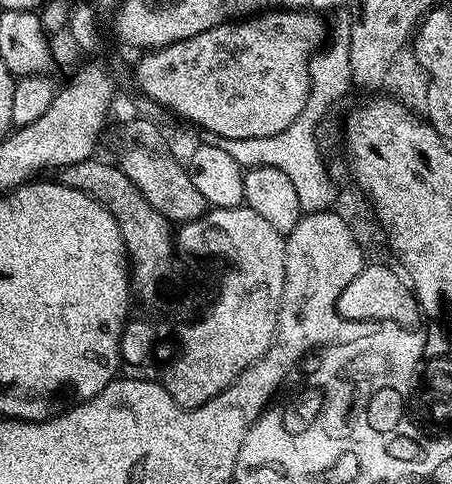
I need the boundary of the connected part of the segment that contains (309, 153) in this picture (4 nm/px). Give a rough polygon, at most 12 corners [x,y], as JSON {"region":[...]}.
{"region":[[312,60],[309,99],[285,131],[225,139],[244,170],[285,171],[307,211],[330,200],[311,130],[353,89],[351,60]]}

